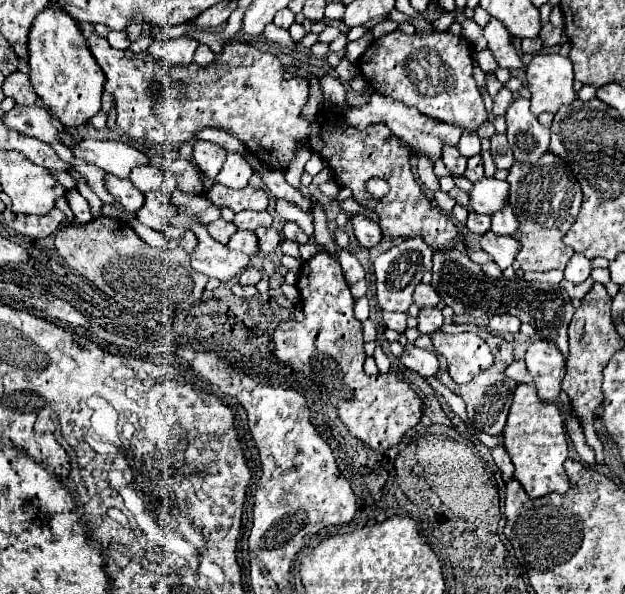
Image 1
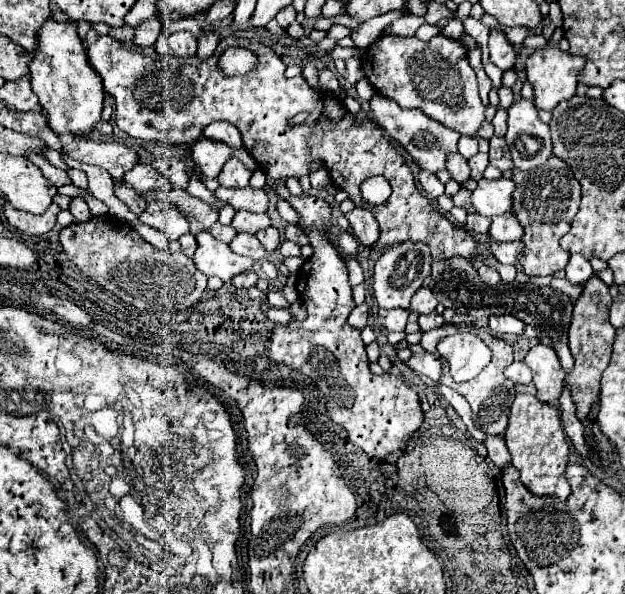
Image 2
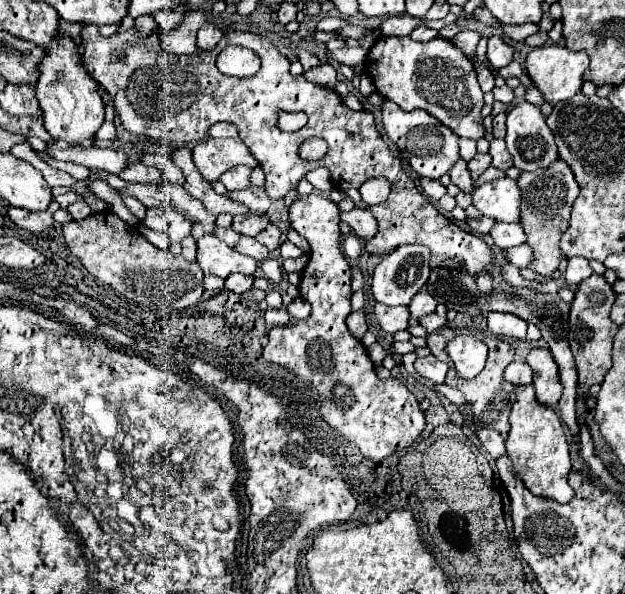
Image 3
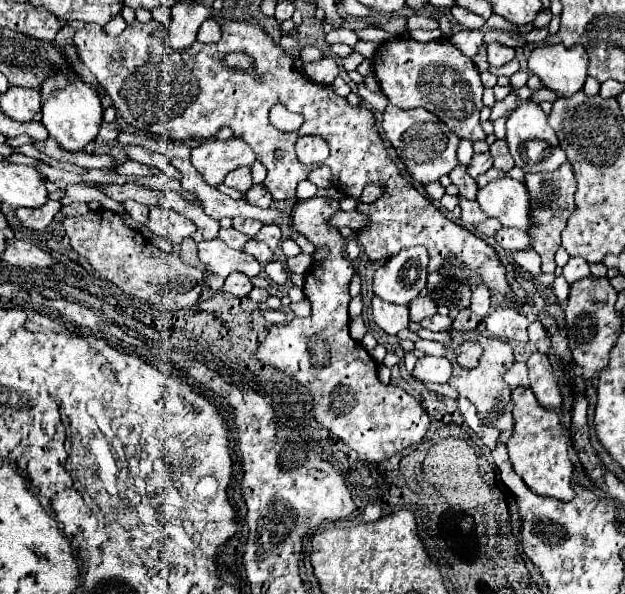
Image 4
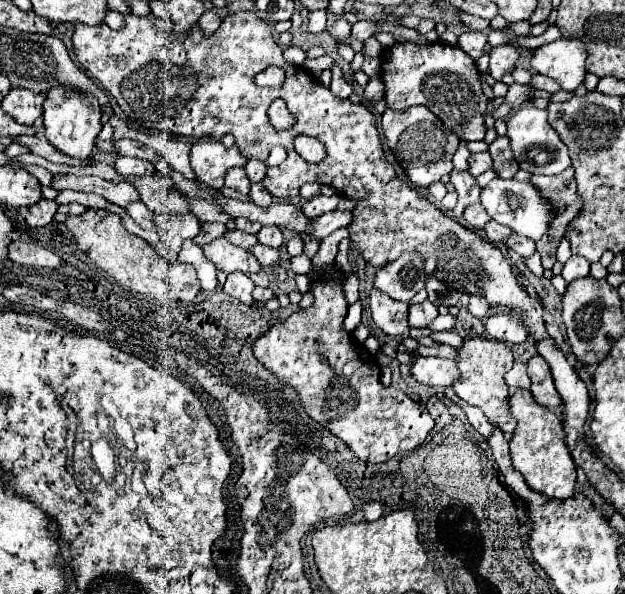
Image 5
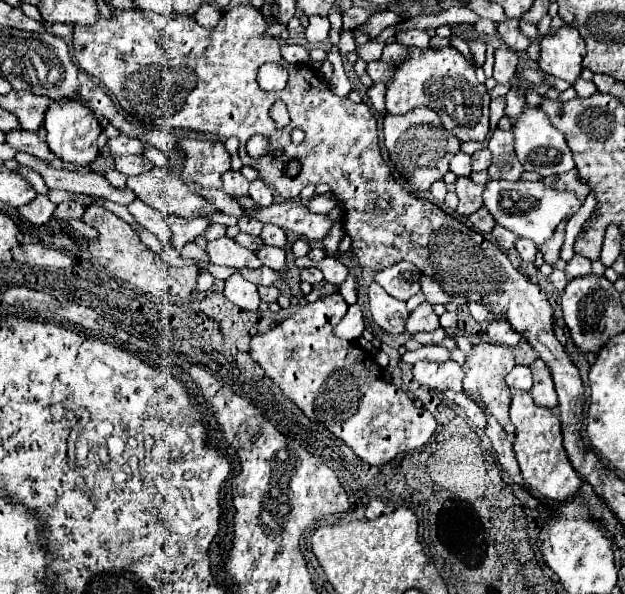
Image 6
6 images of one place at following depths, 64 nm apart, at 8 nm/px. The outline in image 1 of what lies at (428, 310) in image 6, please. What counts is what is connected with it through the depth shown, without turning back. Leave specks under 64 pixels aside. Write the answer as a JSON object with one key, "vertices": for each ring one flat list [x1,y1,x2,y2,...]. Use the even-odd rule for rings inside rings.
{"vertices":[[418,284,416,290,414,290,414,302,420,306,420,308,434,308,438,302,440,302,440,296,436,294,436,290,430,286,430,284]]}

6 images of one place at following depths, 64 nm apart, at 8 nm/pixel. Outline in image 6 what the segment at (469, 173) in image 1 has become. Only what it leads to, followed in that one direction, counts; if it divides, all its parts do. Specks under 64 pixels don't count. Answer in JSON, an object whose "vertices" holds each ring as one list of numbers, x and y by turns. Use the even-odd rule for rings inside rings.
{"vertices":[[488,148,480,150,480,152,474,152,472,154,472,172,482,172,490,166,490,160,492,160,492,154]]}

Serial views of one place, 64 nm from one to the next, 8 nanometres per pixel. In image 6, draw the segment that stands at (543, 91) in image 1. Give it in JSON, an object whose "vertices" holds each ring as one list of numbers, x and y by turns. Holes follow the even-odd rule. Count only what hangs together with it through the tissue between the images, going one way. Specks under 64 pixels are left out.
{"vertices":[[562,26,558,34,546,36,540,42,538,66,542,72,566,80,568,84,574,84,582,72,584,54,586,44,582,36,574,28]]}

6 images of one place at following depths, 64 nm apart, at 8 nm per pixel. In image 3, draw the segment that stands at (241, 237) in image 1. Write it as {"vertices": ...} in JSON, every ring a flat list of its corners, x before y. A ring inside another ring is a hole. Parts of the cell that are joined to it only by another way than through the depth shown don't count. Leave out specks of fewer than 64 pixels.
{"vertices":[[242,236,242,238,236,242,234,250,240,252,240,254,244,254,244,256,252,256,252,258,258,260,258,262,264,262,264,260,268,258,268,248,262,246,256,238,250,238,250,236]]}

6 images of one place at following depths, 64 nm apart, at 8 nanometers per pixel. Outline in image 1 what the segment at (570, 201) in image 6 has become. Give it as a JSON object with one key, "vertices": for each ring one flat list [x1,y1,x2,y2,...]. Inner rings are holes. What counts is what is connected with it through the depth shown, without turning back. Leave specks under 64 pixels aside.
{"vertices":[[480,178,470,190,470,206,478,214,494,214,508,198,508,182,496,178]]}

